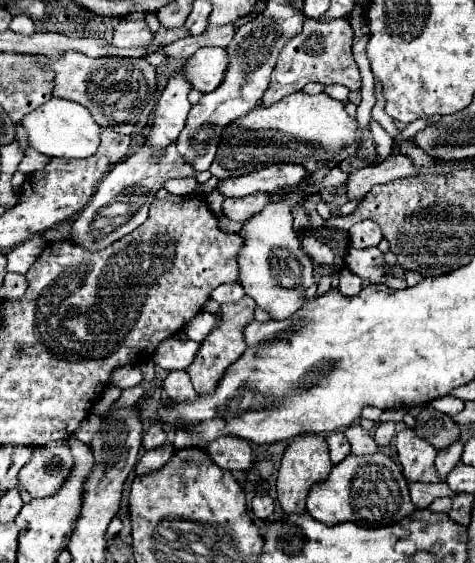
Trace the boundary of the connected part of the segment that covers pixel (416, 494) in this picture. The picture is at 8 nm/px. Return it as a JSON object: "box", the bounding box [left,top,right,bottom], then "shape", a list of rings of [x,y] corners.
{"box":[409,482,457,508],"shape":[[[411,482],[409,484],[409,492],[411,492],[411,500],[413,500],[413,504],[417,508],[427,508],[439,496],[449,496],[449,498],[457,496],[445,482],[437,482],[437,484]]]}

